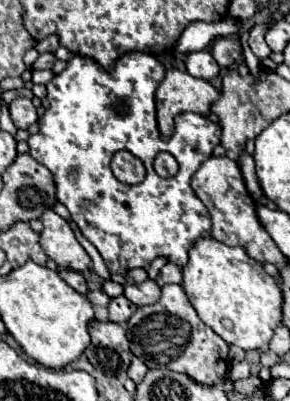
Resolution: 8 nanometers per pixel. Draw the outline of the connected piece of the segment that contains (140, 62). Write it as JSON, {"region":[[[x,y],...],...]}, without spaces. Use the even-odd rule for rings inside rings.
{"region":[[[128,52],[120,56],[112,72],[100,68],[100,64],[94,62],[92,58],[76,54],[68,62],[68,68],[48,82],[46,88],[48,88],[50,108],[40,118],[38,134],[28,138],[30,156],[54,174],[54,182],[58,188],[58,202],[68,208],[80,232],[96,246],[110,274],[124,276],[126,270],[148,268],[156,256],[168,256],[170,262],[178,266],[186,266],[188,250],[194,246],[194,242],[198,238],[210,236],[210,228],[212,228],[210,214],[206,206],[200,202],[200,198],[194,194],[190,186],[190,178],[200,168],[200,164],[206,158],[210,158],[214,146],[220,142],[222,130],[208,118],[186,112],[186,114],[176,116],[172,144],[162,142],[160,132],[158,132],[158,122],[156,122],[154,92],[158,84],[164,80],[164,74],[166,74],[164,64],[144,52]],[[118,104],[124,104],[124,114],[118,112]],[[118,150],[128,150],[144,162],[148,174],[142,184],[138,186],[118,184],[118,180],[114,178],[110,170],[112,154]],[[158,152],[172,152],[172,156],[178,162],[176,176],[160,178],[154,172],[152,162]]]}

